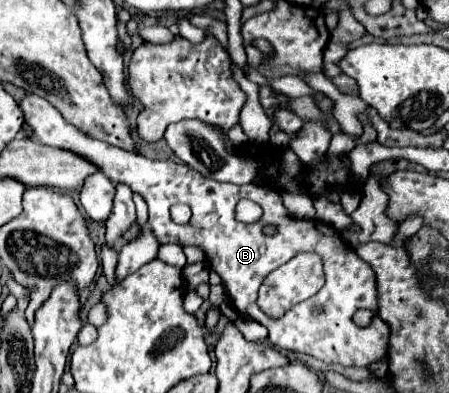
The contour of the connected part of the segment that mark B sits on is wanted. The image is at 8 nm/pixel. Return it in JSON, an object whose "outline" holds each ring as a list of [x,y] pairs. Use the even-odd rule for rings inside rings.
{"outline":[[[28,94],[20,108],[24,112],[26,122],[34,130],[34,138],[46,146],[56,146],[62,150],[76,150],[76,154],[82,154],[82,158],[88,158],[98,170],[108,176],[112,182],[126,182],[134,192],[142,194],[150,218],[148,224],[158,238],[160,244],[180,244],[180,246],[200,246],[206,252],[206,258],[214,272],[220,274],[222,284],[232,298],[232,304],[240,314],[246,314],[260,324],[264,324],[270,332],[270,342],[276,348],[282,350],[296,350],[302,354],[310,354],[322,362],[328,364],[342,364],[342,366],[368,366],[372,362],[378,362],[386,358],[388,354],[388,324],[382,322],[382,318],[376,314],[378,310],[378,298],[376,298],[376,276],[372,274],[372,268],[368,262],[364,262],[354,248],[350,248],[338,230],[334,230],[330,224],[320,220],[296,220],[290,218],[286,208],[282,206],[282,200],[278,192],[274,190],[262,190],[254,184],[236,186],[236,184],[224,184],[212,178],[204,178],[200,172],[192,170],[190,166],[182,162],[160,162],[160,160],[148,160],[140,154],[114,148],[106,142],[94,140],[86,136],[76,126],[68,124],[62,114],[44,98],[36,94]],[[240,198],[248,198],[262,206],[264,216],[256,224],[242,224],[234,218],[234,208]],[[174,204],[188,204],[192,210],[190,224],[180,226],[172,222],[170,208]],[[264,226],[276,226],[276,234],[264,234]],[[302,252],[314,252],[324,262],[324,274],[326,284],[318,292],[318,296],[312,296],[300,304],[296,304],[292,310],[288,310],[280,318],[268,318],[258,304],[258,288],[262,280],[278,266],[294,258]],[[318,304],[324,308],[322,314],[314,314],[312,306]],[[366,308],[372,310],[372,322],[366,328],[360,328],[354,324],[352,316],[356,310]]]}

